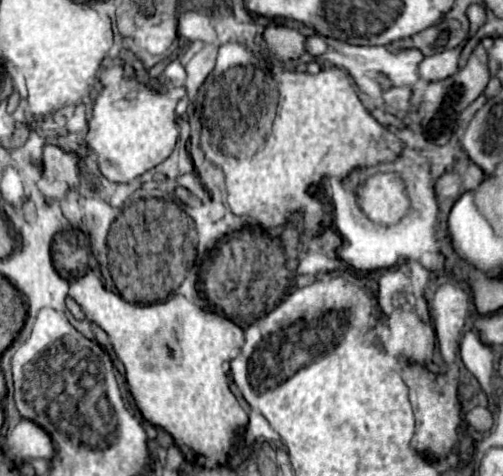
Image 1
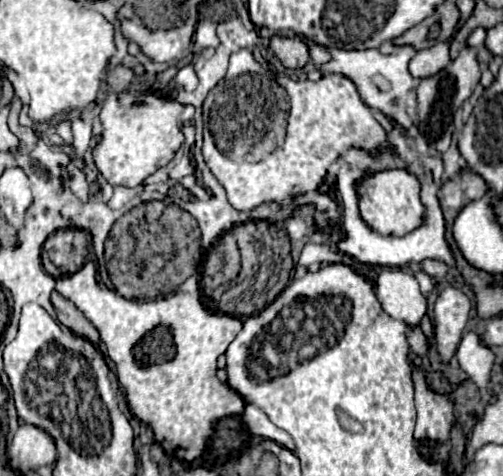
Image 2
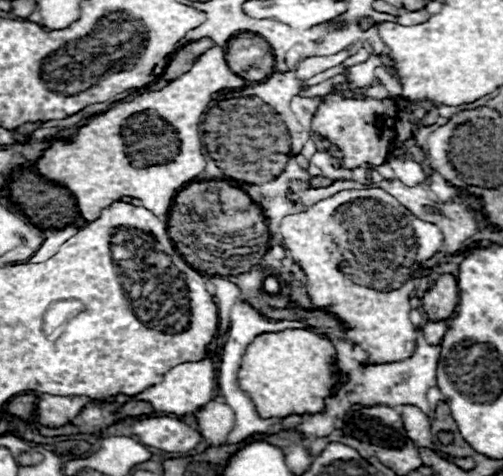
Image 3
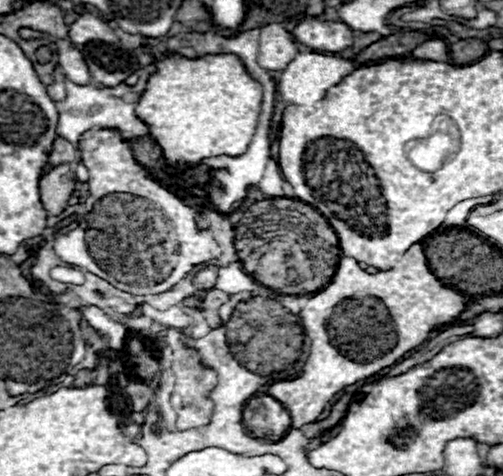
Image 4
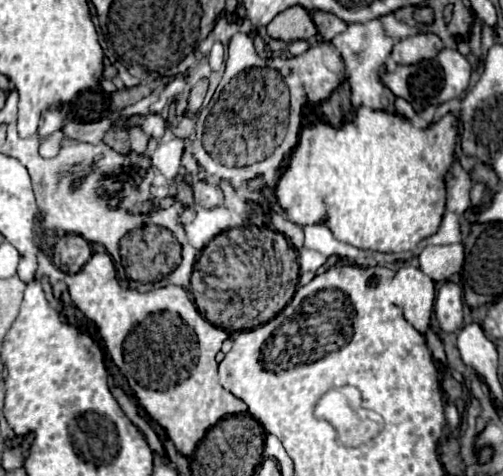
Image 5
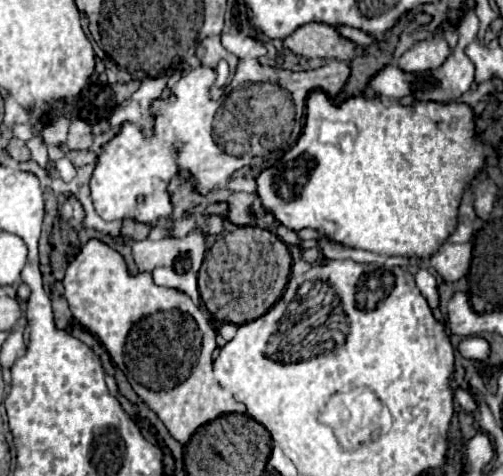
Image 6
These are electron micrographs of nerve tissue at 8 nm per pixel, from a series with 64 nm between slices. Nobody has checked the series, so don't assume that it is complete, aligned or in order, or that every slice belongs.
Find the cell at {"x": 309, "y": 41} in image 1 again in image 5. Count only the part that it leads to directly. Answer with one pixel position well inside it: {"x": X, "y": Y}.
{"x": 329, "y": 25}

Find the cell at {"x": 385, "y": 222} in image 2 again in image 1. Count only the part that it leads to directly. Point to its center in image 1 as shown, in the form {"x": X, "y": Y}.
{"x": 384, "y": 198}

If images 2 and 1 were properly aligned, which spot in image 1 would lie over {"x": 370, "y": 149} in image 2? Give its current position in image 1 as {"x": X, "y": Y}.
{"x": 363, "y": 145}

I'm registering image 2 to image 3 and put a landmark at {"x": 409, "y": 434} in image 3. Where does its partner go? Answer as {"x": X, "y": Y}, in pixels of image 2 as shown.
{"x": 436, "y": 68}

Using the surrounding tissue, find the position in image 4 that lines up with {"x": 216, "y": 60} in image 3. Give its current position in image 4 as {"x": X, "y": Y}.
{"x": 299, "y": 414}

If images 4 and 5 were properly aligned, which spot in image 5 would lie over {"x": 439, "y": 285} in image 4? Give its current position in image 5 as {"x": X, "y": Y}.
{"x": 206, "y": 431}

